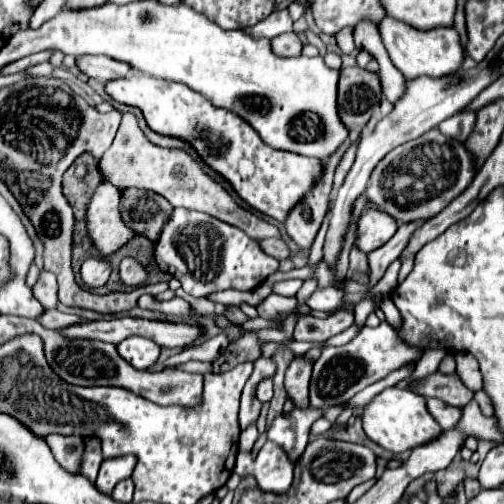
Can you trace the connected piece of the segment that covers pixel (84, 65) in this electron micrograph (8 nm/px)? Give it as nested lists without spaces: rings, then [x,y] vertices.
[[[82,55],[78,57],[78,69],[84,71],[88,77],[94,77],[98,81],[112,81],[112,79],[124,79],[132,73],[132,67],[128,63],[120,63],[116,59],[108,59],[104,55]]]

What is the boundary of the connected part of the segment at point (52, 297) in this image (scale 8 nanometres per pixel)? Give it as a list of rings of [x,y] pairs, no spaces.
[[[42,271],[38,283],[34,285],[34,297],[42,303],[44,309],[56,309],[58,307],[58,283],[56,275]]]

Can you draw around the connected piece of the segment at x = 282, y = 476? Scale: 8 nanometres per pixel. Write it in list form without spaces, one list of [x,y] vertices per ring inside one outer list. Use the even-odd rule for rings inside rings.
[[[272,441],[264,443],[258,457],[246,469],[238,463],[236,471],[240,475],[252,475],[262,491],[274,495],[284,495],[292,483],[292,463],[288,463],[286,453]]]

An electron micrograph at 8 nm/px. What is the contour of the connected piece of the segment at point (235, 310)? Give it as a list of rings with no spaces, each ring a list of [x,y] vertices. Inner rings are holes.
[[[226,305],[224,315],[226,315],[232,323],[236,323],[236,325],[242,325],[242,323],[246,323],[246,321],[248,321],[248,317],[246,317],[246,315],[242,313],[242,309],[240,309],[240,307],[236,307],[236,305]]]

